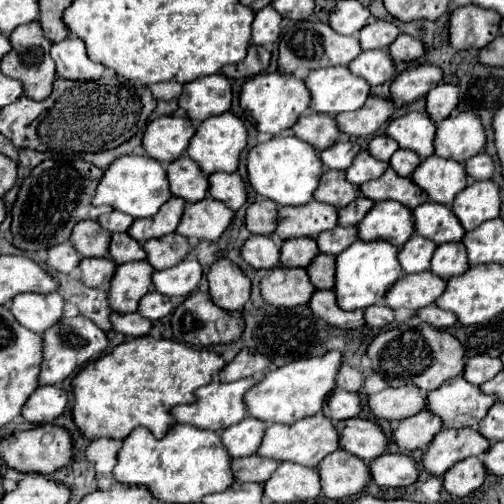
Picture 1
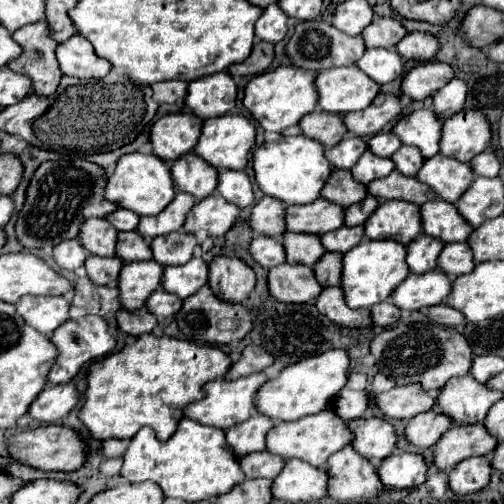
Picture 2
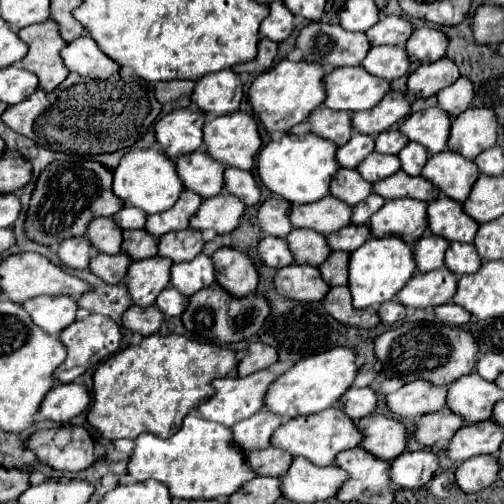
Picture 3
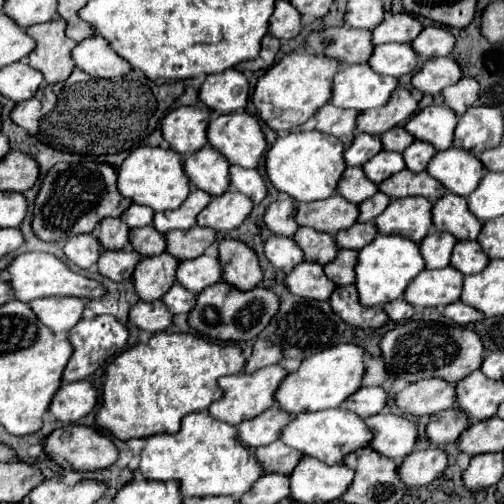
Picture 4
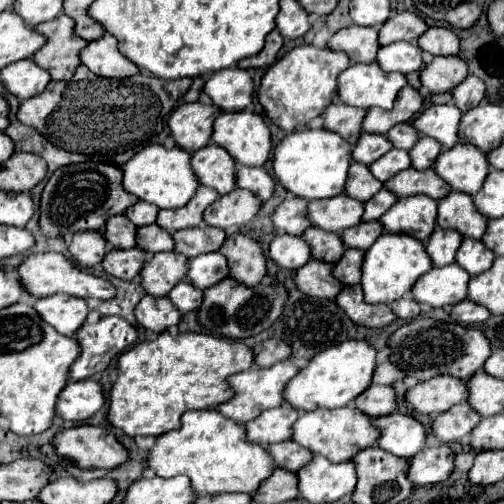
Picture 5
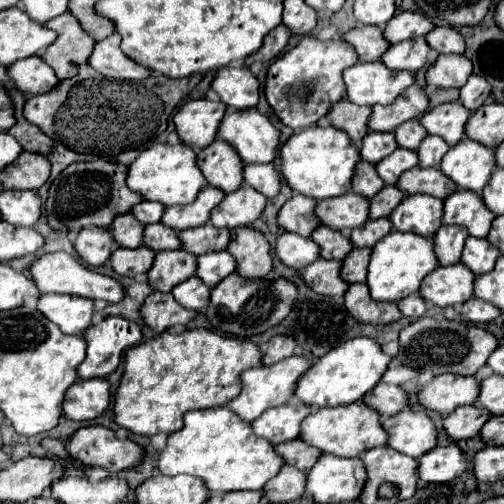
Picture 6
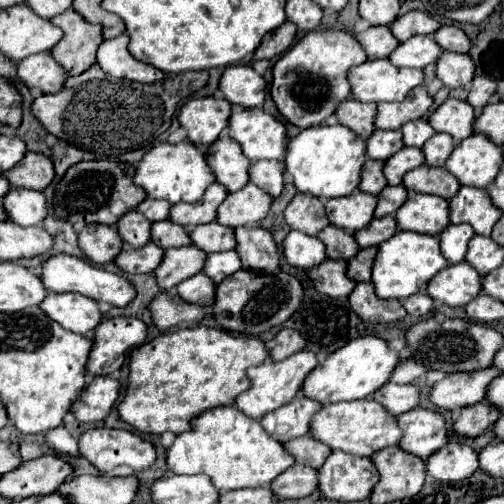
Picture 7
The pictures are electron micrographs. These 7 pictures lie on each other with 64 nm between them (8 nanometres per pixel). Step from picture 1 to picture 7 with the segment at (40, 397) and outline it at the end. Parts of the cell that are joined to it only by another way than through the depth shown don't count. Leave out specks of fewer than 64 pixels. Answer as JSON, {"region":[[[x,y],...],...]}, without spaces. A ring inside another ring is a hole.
{"region":[[[96,376],[86,386],[86,392],[82,392],[82,396],[74,402],[72,406],[74,418],[80,422],[90,422],[90,424],[102,422],[110,414],[114,402],[118,400],[120,388],[122,384],[114,378]]]}

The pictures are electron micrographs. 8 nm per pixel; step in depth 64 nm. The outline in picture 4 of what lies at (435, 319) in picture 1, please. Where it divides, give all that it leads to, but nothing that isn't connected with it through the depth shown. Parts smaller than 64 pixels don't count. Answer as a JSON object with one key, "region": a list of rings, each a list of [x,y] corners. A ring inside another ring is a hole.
{"region":[[[454,302],[454,304],[448,304],[444,308],[444,318],[452,320],[454,324],[458,326],[466,326],[466,324],[472,324],[472,322],[478,322],[484,318],[484,314],[472,306],[466,306],[464,302]]]}

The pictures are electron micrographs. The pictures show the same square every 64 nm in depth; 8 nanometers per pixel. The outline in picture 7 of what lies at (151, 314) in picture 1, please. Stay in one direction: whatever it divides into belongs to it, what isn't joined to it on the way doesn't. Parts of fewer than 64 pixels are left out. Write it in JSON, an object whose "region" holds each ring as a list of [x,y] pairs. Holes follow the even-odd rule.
{"region":[[[204,272],[184,280],[182,284],[178,284],[176,290],[178,290],[178,296],[188,300],[190,304],[212,306],[216,300],[216,284]]]}

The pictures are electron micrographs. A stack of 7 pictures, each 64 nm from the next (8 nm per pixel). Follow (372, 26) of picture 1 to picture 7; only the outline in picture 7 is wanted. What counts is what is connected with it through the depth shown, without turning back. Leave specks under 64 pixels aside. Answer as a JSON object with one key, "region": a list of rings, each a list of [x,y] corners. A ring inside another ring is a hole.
{"region":[[[412,10],[408,14],[398,16],[398,20],[392,22],[390,30],[392,34],[404,42],[416,34],[434,34],[442,24],[438,20],[434,20],[430,14],[420,12],[420,10]]]}

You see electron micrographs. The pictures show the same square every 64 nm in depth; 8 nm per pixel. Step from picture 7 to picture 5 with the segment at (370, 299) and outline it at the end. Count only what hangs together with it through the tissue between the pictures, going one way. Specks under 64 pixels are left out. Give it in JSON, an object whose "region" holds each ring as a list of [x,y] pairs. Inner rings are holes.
{"region":[[[360,284],[344,286],[336,298],[338,306],[352,318],[352,322],[368,328],[382,328],[396,320],[396,314],[388,304],[368,304],[364,302],[364,292]]]}

